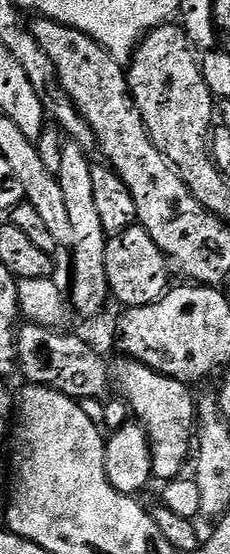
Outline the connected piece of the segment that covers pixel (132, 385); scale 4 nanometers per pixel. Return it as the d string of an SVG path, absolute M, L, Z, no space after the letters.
M123 359L119 366L114 366L113 381L123 392L125 400L131 404L131 409L136 413L138 424L147 430L147 439L151 443L151 472L156 478L160 477L160 482L166 483L173 478L180 476L183 469L188 468L189 458L193 453L193 438L197 433L197 397L191 394L192 386L185 381L178 381L172 377L161 375L153 371L147 365L142 365L139 361Z

